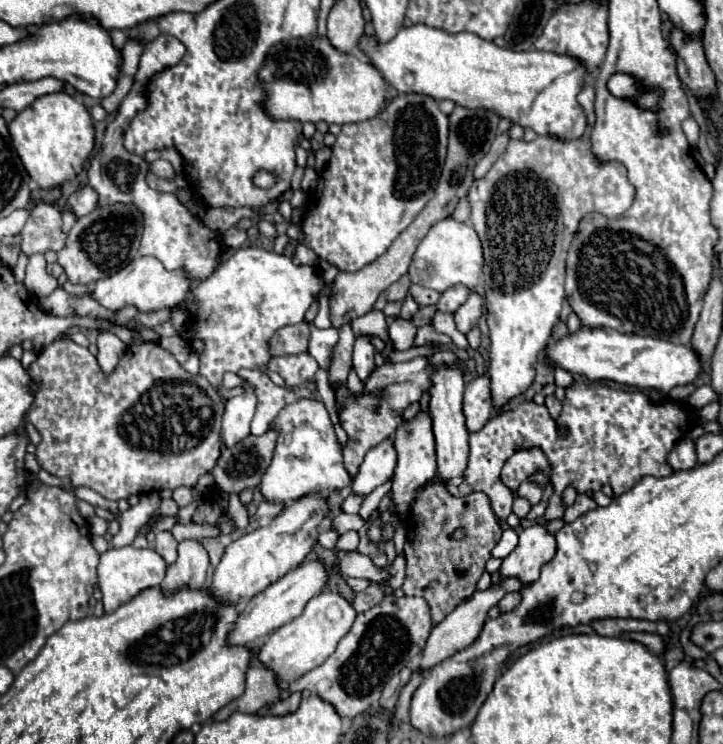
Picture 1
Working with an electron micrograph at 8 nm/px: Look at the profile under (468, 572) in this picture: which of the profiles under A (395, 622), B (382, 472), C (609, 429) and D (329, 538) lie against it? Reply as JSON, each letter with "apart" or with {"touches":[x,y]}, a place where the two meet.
{"A":{"touches":[427,604]},"B":"apart","C":{"touches":[469,493]},"D":"apart"}

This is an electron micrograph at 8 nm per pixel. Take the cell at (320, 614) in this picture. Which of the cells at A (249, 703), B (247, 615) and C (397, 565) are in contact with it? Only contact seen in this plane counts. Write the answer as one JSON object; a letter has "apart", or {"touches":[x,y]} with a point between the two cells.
{"A":{"touches":[277,678]},"B":{"touches":[295,617]},"C":"apart"}

